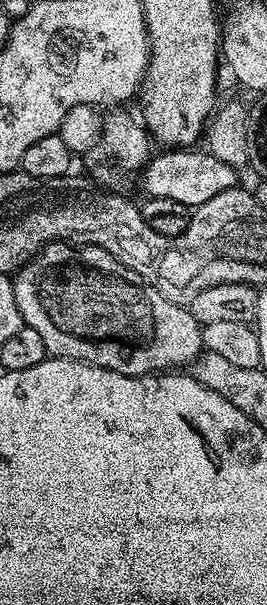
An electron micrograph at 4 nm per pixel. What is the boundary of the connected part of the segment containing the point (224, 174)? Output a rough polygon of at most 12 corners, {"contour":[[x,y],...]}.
{"contour":[[165,149],[143,172],[155,199],[196,209],[238,186],[208,150]]}

